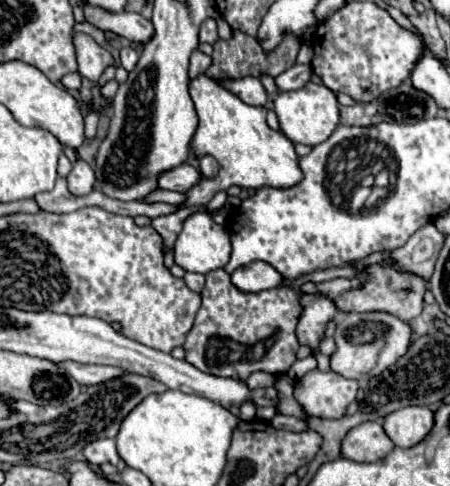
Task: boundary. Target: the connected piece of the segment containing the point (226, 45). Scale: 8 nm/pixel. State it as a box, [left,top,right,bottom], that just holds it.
[207,30,301,78]

